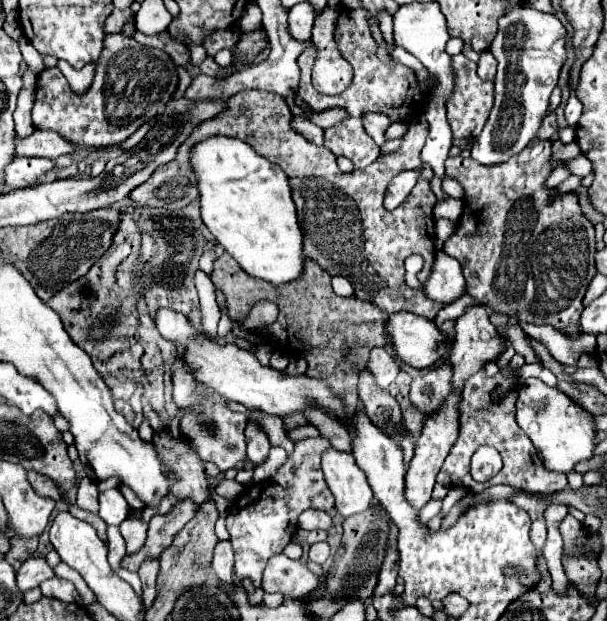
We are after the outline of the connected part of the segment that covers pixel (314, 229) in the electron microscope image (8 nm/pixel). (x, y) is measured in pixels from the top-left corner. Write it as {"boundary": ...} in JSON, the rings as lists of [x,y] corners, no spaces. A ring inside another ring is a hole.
{"boundary":[[[243,90],[227,100],[227,108],[217,118],[199,124],[191,132],[191,138],[187,138],[185,144],[179,146],[175,160],[157,168],[151,178],[145,184],[139,184],[139,188],[135,188],[133,196],[129,198],[141,206],[159,206],[167,210],[187,206],[199,196],[195,174],[189,168],[191,146],[213,134],[241,138],[251,144],[261,156],[279,164],[287,172],[291,190],[295,192],[305,256],[313,258],[331,276],[345,276],[353,284],[357,298],[367,300],[389,314],[407,310],[433,320],[441,304],[427,300],[421,290],[413,290],[407,286],[403,262],[411,254],[421,254],[425,264],[417,278],[423,282],[429,276],[435,260],[433,206],[437,198],[431,192],[429,184],[419,177],[410,196],[397,210],[387,212],[383,206],[383,196],[389,182],[399,172],[417,170],[421,166],[419,152],[425,146],[427,132],[427,120],[423,120],[423,116],[417,116],[411,120],[411,128],[407,130],[403,146],[397,152],[381,154],[371,166],[363,170],[341,172],[337,168],[335,156],[329,150],[311,144],[293,130],[293,114],[283,96],[265,90]]]}

